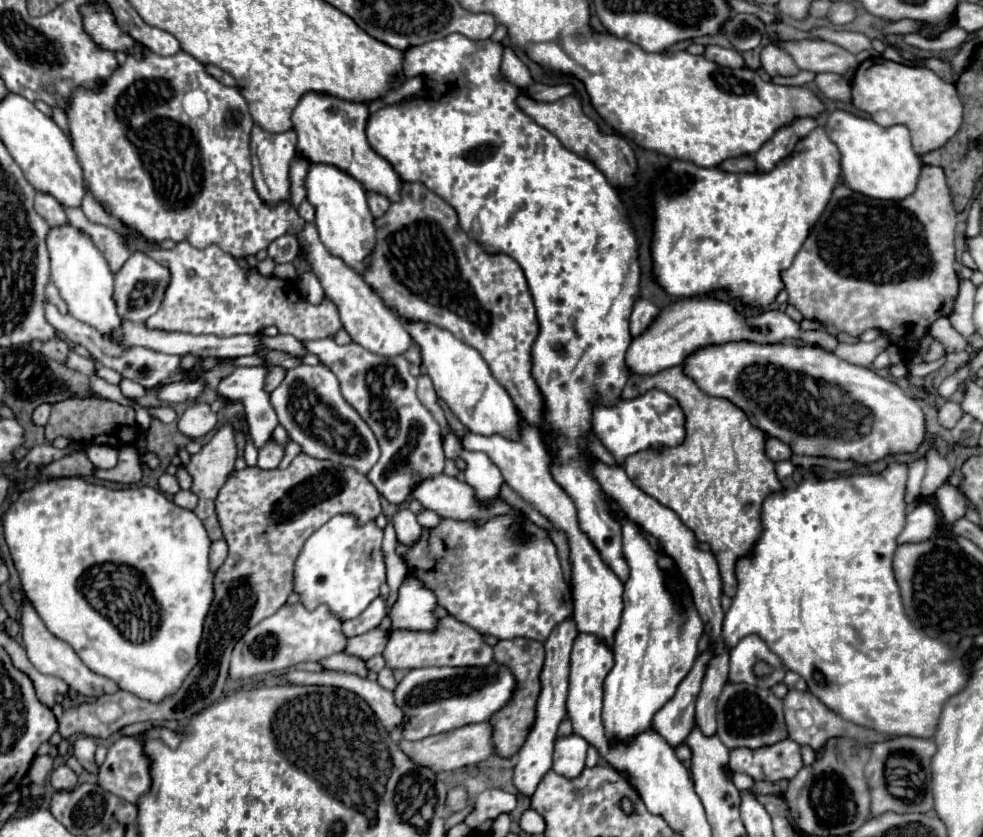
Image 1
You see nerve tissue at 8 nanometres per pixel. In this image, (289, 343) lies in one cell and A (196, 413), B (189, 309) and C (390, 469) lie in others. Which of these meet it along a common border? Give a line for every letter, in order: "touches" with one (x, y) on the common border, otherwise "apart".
A: apart
B: touches (291, 335)
C: touches (304, 347)

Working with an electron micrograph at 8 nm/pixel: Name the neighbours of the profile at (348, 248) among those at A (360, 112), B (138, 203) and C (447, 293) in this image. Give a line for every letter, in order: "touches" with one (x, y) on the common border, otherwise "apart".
A: touches (343, 170)
B: touches (303, 183)
C: touches (372, 246)

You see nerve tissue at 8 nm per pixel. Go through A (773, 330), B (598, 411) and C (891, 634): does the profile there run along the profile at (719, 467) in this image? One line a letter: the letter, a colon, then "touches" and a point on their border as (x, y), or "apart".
A: touches (656, 372)
B: touches (679, 406)
C: touches (755, 541)

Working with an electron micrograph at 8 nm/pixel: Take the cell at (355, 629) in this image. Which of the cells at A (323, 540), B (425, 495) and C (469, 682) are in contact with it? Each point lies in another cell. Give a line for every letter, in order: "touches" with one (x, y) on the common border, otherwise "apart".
A: touches (362, 612)
B: apart
C: apart

